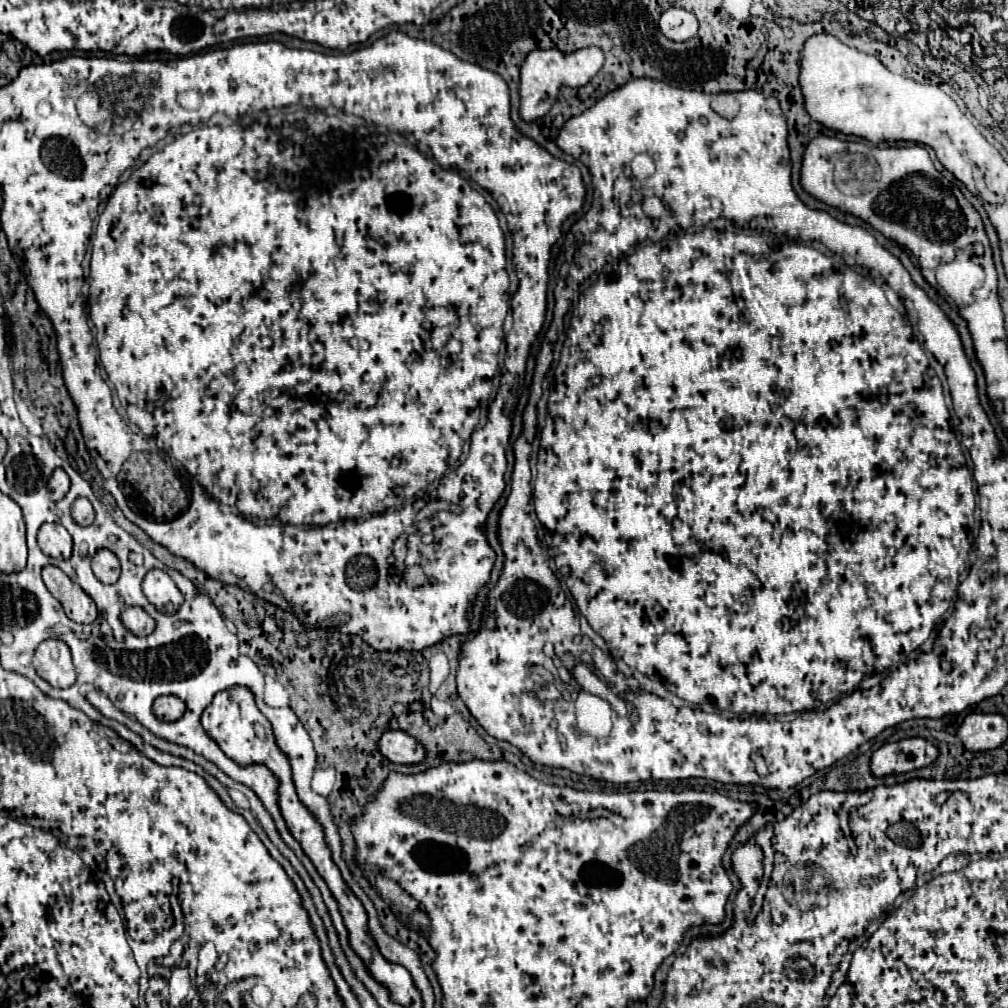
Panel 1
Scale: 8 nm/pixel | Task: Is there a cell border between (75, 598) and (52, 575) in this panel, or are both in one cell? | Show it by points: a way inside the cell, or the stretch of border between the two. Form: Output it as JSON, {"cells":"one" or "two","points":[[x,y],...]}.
{"cells":"one","points":[[66,584]]}

